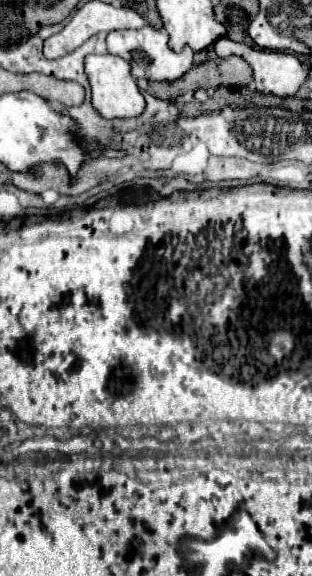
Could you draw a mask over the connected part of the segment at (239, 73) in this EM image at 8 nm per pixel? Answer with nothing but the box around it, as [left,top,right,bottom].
[147,57,253,101]

